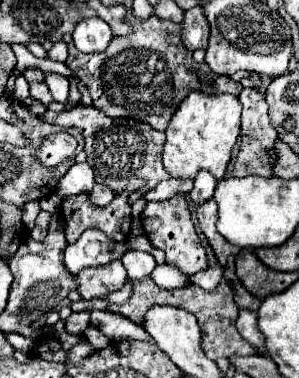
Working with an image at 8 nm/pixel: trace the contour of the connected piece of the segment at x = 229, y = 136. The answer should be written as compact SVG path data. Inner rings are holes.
M192 92L172 116L166 128L164 168L172 178L194 180L200 170L208 170L214 178L224 178L232 158L232 146L240 136L242 104L232 94L202 94Z

